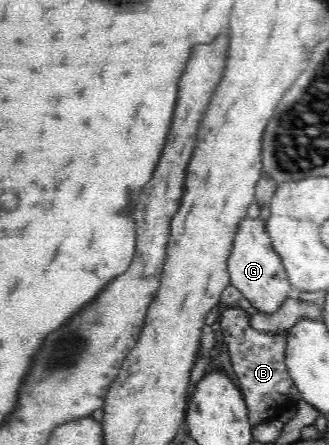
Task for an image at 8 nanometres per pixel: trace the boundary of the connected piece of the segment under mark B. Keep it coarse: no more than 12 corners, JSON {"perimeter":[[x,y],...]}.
{"perimeter":[[224,308],[228,357],[253,427],[301,396],[286,369],[286,330],[256,331]]}

